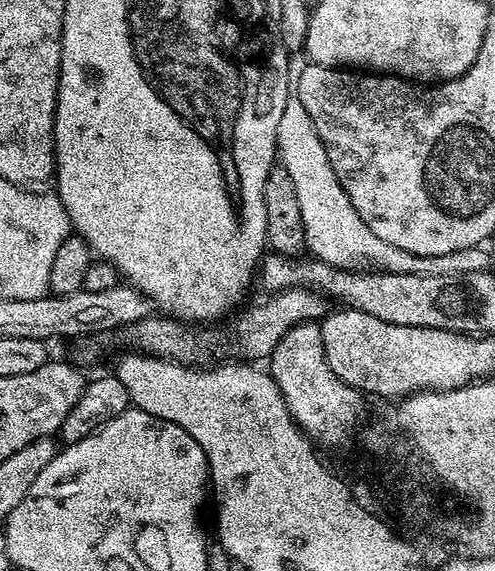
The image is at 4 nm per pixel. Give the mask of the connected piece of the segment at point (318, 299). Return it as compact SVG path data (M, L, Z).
M306 287L275 292L268 299L266 303L245 308L237 321L227 322L228 326L224 325L226 323L199 325L177 321L170 315L149 315L127 326L123 333L133 350L147 353L149 357L171 359L189 367L208 367L213 363L228 363L233 359L256 363L271 358L274 347L290 327L304 321L321 320L328 311L325 296Z

